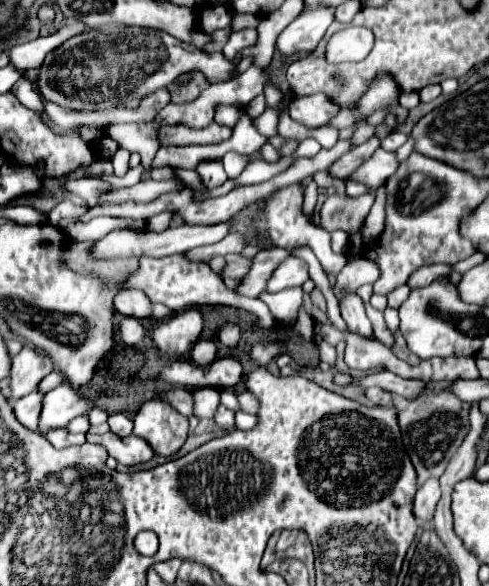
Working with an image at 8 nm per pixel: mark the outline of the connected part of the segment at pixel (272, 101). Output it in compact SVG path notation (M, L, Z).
M269 79L269 85L265 85L265 99L267 99L267 107L269 109L275 109L275 107L279 107L279 103L281 103L281 99L285 97L285 91L281 91L275 83L273 83L273 79Z

